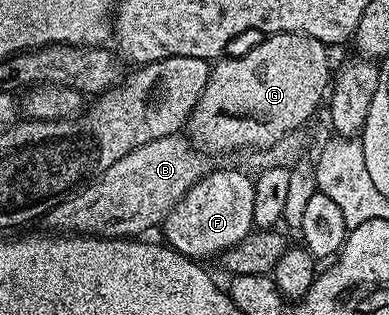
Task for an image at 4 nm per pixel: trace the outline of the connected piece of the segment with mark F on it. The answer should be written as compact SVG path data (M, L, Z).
M235 169L210 170L171 209L163 224L164 242L174 251L194 261L206 261L231 249L254 230L255 181Z

